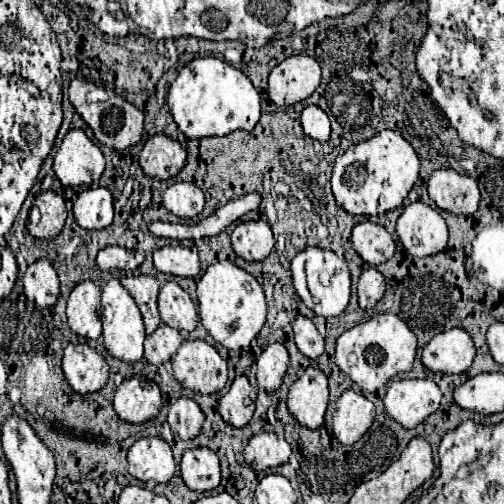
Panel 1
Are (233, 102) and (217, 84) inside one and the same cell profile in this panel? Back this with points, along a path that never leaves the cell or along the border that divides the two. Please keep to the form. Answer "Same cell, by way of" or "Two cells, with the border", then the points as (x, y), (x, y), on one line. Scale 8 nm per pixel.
Same cell, by way of (224, 93)

